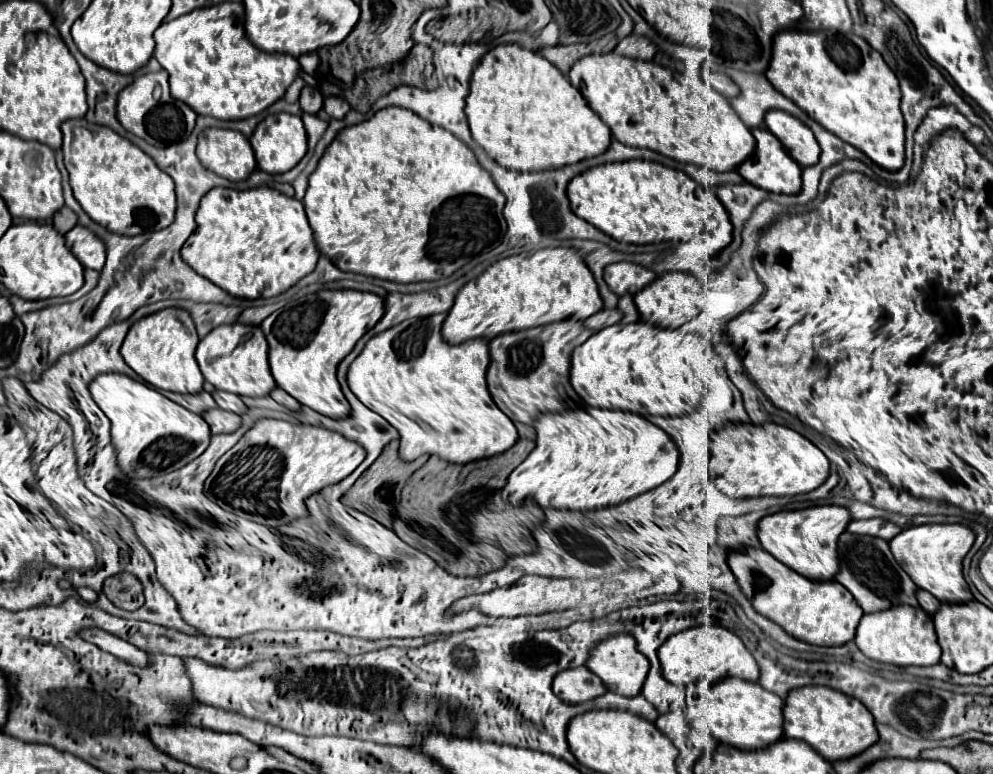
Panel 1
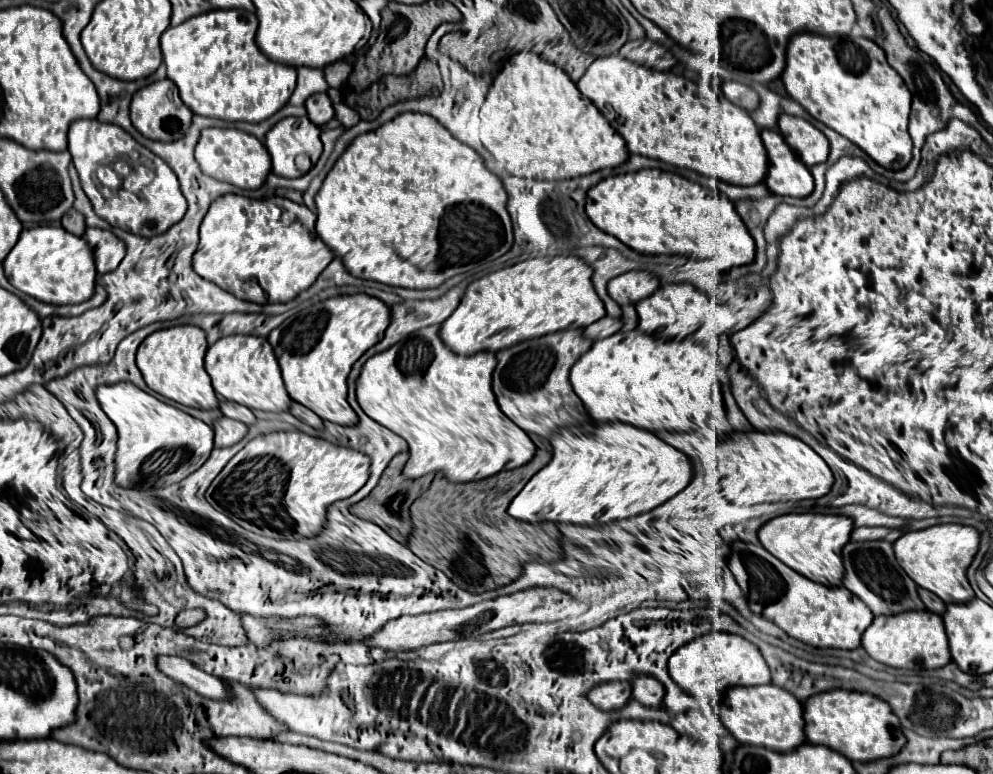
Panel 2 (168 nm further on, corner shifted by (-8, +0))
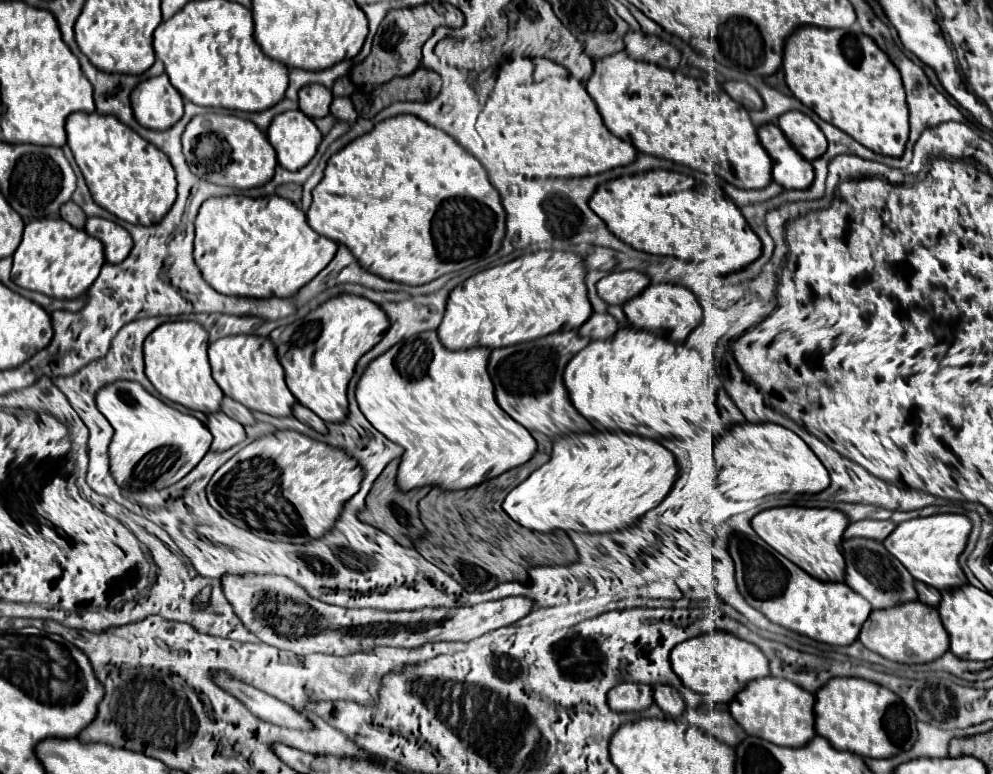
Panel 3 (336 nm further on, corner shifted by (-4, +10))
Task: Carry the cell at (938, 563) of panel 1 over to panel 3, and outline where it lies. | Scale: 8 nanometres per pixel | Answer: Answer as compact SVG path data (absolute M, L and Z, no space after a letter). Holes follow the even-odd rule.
M934 514L930 518L916 518L896 526L896 530L884 540L884 548L902 562L902 566L914 576L936 590L948 590L964 586L968 580L958 564L958 556L966 548L972 522L964 514Z

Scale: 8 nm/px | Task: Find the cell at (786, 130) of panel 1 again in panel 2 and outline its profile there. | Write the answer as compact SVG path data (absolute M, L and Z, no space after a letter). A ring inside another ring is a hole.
M782 114L778 118L778 128L780 128L780 134L786 138L786 144L794 150L794 154L798 154L798 158L808 168L814 166L814 164L826 162L826 158L828 158L828 140L810 122L802 120L798 116Z

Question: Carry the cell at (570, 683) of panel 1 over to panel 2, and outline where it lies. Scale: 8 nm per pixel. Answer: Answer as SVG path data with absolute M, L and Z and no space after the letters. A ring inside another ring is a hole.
M622 680L612 682L600 682L592 690L588 690L586 698L600 710L616 710L622 708L630 700L630 684Z

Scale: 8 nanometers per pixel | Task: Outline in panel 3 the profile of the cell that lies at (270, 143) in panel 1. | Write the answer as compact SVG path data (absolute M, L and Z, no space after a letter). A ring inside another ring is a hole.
M290 110L272 120L268 140L278 154L280 166L296 172L314 158L318 144L322 142L322 134L304 112Z

